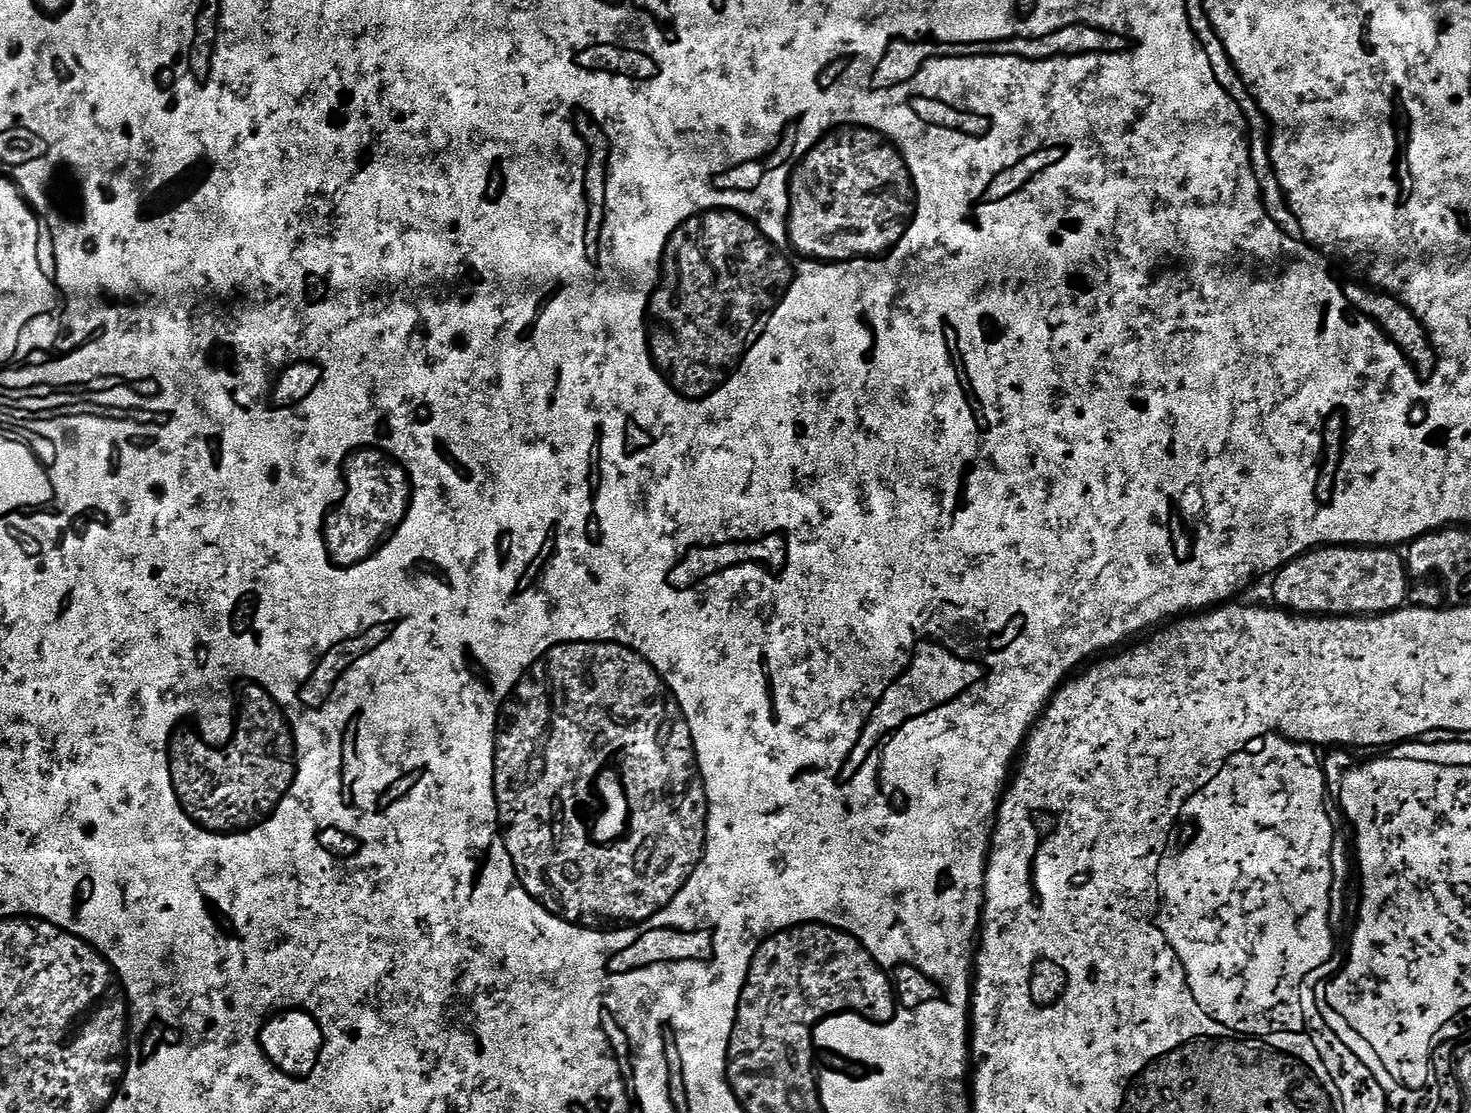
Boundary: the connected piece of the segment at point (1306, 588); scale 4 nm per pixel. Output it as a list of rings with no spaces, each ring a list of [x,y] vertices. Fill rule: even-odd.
[[[1325,546],[1294,558],[1275,573],[1275,607],[1305,616],[1384,616],[1405,607],[1410,577],[1406,560],[1392,546]]]

